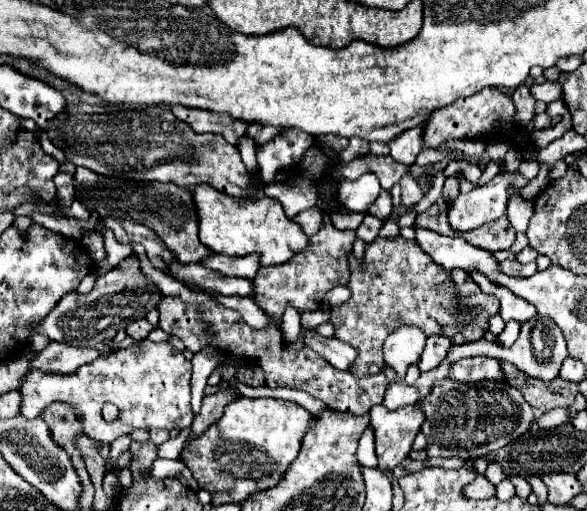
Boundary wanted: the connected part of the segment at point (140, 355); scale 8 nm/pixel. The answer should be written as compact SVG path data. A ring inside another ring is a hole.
M142 339L128 349L118 349L110 357L98 357L88 365L82 365L74 375L48 373L28 369L22 377L20 413L28 419L38 417L50 403L66 401L76 409L82 419L84 431L98 443L112 443L120 435L128 435L132 429L182 429L194 419L190 407L190 377L192 365L170 343L154 343ZM112 401L120 409L118 421L106 423L102 419L102 405Z

